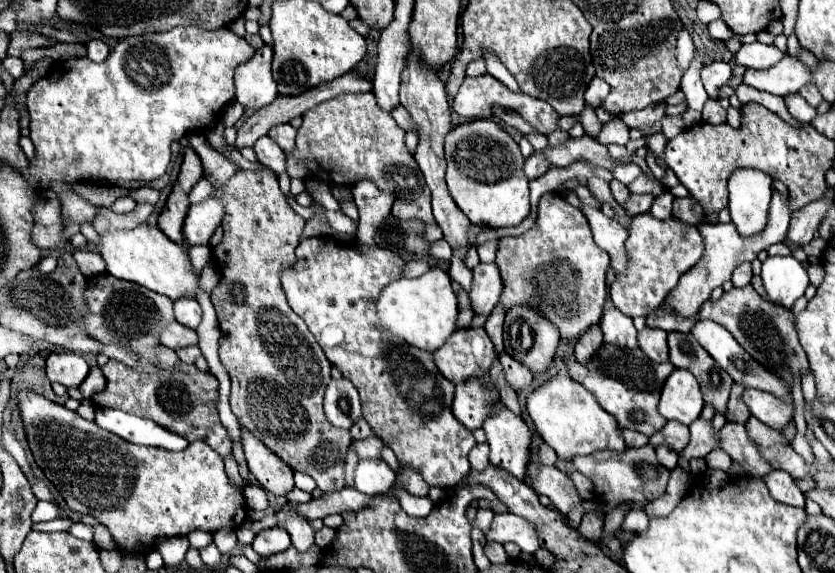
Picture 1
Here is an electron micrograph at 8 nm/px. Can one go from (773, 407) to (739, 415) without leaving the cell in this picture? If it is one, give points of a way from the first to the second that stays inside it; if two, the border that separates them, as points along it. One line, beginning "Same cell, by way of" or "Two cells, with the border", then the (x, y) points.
Two cells, with the border (747, 388), (743, 392), (742, 399), (744, 400), (744, 403), (748, 406), (751, 416)

